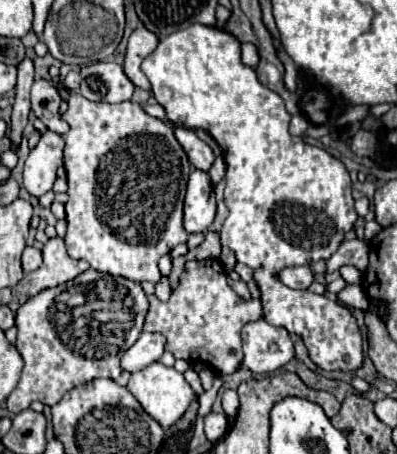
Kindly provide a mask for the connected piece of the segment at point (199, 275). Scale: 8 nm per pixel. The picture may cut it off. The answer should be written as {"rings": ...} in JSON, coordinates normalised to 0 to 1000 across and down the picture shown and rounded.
{"rings":[[[547,570],[471,575],[451,632],[431,645],[431,659],[406,667],[390,650],[375,650],[375,667],[380,676],[360,725],[406,733],[421,747],[416,769],[436,778],[441,791],[521,800],[552,826],[582,826],[607,808],[612,773],[602,729],[617,711],[657,703],[657,663],[607,659],[577,632],[567,593]]]}

